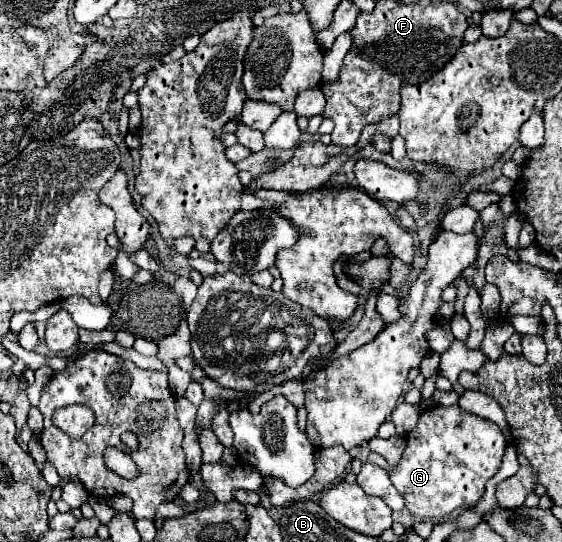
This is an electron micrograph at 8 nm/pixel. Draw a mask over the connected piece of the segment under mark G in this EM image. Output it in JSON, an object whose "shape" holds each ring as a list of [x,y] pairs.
{"shape":[[[435,405],[421,411],[417,427],[411,429],[405,439],[407,445],[403,457],[393,469],[389,469],[389,477],[397,491],[405,497],[405,507],[419,517],[445,517],[459,507],[475,505],[485,493],[485,483],[497,473],[505,453],[505,437],[499,427],[477,415],[461,411],[459,405]]]}

